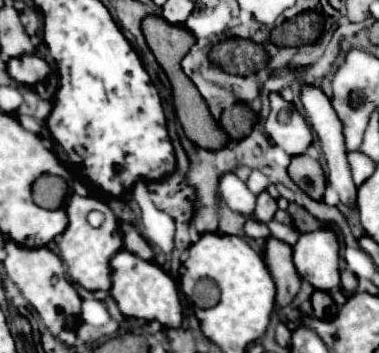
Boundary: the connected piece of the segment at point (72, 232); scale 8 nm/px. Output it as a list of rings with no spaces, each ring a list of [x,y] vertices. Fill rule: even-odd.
[[[72,195],[72,199],[68,201],[66,215],[68,215],[68,227],[58,237],[58,251],[60,251],[62,261],[66,261],[68,265],[70,279],[88,291],[98,291],[98,289],[108,291],[110,289],[110,259],[124,247],[122,237],[118,233],[118,219],[114,217],[114,213],[110,211],[106,203],[94,197],[78,197],[78,195]],[[94,209],[106,215],[100,227],[92,227],[88,223],[88,213]]]

